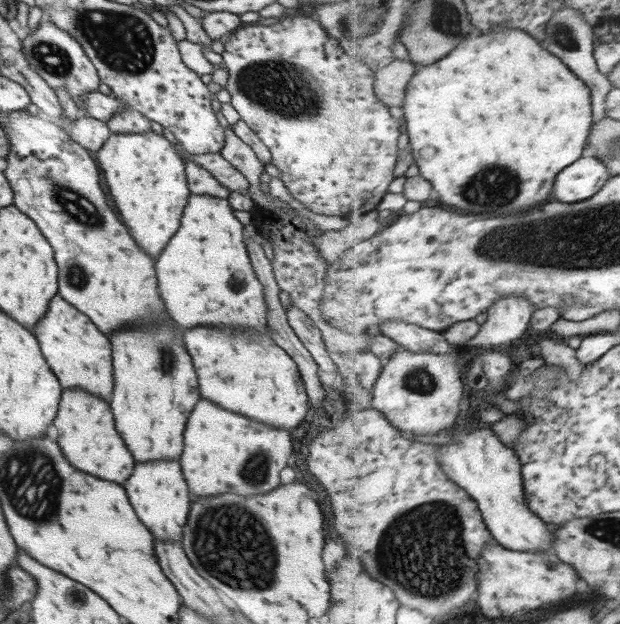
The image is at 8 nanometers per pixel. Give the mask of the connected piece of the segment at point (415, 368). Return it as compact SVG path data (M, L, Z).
M404 347L385 364L371 396L366 397L369 407L383 411L397 428L416 435L440 435L456 425L460 415L460 401L464 383L452 357L433 352L412 352Z

